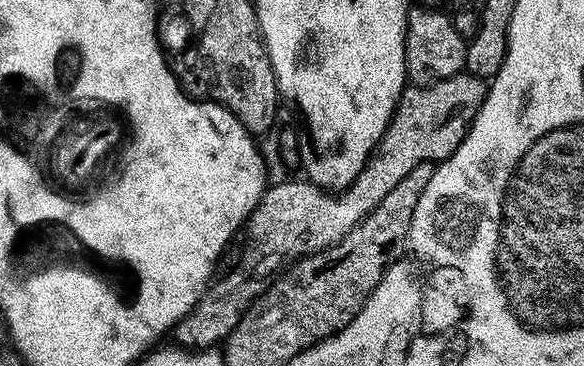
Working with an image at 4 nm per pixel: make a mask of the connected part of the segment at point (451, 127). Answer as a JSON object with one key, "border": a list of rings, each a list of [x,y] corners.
{"border":[[[466,73],[454,75],[445,81],[437,81],[428,87],[408,86],[395,108],[394,115],[391,116],[391,123],[379,143],[377,153],[372,154],[354,183],[338,197],[302,178],[299,180],[291,177],[284,183],[270,184],[260,197],[259,204],[245,220],[243,231],[245,245],[235,271],[207,288],[194,311],[179,320],[173,329],[173,336],[175,335],[179,341],[177,343],[187,349],[204,349],[212,348],[220,341],[226,340],[232,329],[241,321],[244,311],[264,290],[268,280],[278,276],[298,259],[323,251],[326,247],[331,247],[343,240],[380,203],[385,193],[389,193],[389,189],[393,189],[397,181],[401,181],[413,169],[417,169],[417,165],[434,164],[436,161],[449,158],[457,149],[457,145],[461,145],[461,141],[467,136],[467,131],[470,130],[471,123],[474,122],[475,115],[481,109],[483,99],[487,95],[487,88],[488,84],[484,80]]]}

